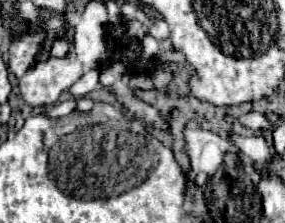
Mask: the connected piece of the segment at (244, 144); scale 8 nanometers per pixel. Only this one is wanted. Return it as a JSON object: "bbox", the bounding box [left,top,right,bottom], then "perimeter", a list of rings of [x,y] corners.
{"bbox":[230,134,269,165],"perimeter":[[[232,134],[230,141],[237,149],[241,149],[253,163],[259,163],[259,165],[267,163],[269,147],[267,147],[267,143],[265,143],[265,139],[261,135],[251,135],[250,137]]]}

